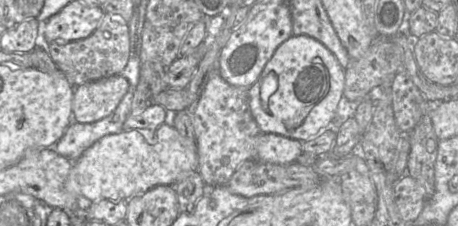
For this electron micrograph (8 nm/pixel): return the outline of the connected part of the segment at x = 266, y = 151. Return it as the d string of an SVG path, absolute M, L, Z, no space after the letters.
M261 133L257 159L273 164L294 163L303 153L302 142L273 133Z

